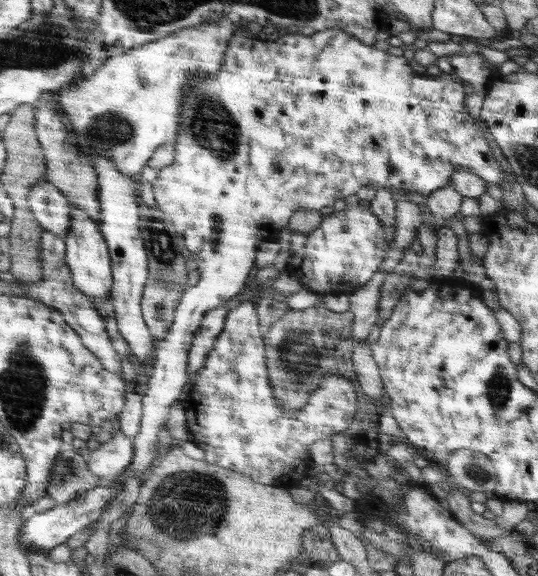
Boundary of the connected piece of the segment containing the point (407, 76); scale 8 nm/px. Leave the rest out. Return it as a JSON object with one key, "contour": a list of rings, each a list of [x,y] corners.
{"contour":[[[246,23],[243,28],[238,27],[232,33],[230,41],[227,42],[223,64],[220,65],[219,71],[215,75],[209,74],[205,77],[192,79],[192,86],[186,90],[186,96],[184,96],[184,110],[180,114],[182,116],[182,122],[180,122],[179,134],[174,142],[174,160],[172,164],[159,169],[157,177],[151,182],[156,207],[162,210],[170,219],[177,234],[181,236],[187,230],[196,229],[202,234],[204,244],[202,244],[202,252],[189,254],[194,262],[198,264],[197,270],[200,272],[200,280],[196,286],[187,286],[185,288],[181,302],[175,309],[172,327],[167,330],[163,339],[156,342],[154,363],[148,372],[148,389],[146,389],[143,395],[140,431],[138,431],[138,434],[133,439],[135,448],[133,461],[122,474],[116,476],[117,481],[111,487],[99,487],[96,485],[92,489],[87,490],[83,495],[76,497],[73,501],[56,505],[52,509],[40,513],[30,513],[23,521],[23,528],[19,532],[21,551],[26,556],[32,551],[49,552],[50,549],[55,549],[56,545],[67,542],[70,536],[82,532],[86,526],[92,526],[92,524],[95,524],[99,520],[101,514],[103,514],[103,510],[107,508],[107,504],[111,502],[113,494],[117,490],[121,490],[129,478],[140,478],[144,480],[149,469],[160,457],[160,454],[157,452],[157,440],[159,440],[159,434],[161,433],[160,427],[168,422],[171,406],[183,398],[184,393],[182,392],[182,388],[184,388],[188,379],[188,351],[191,350],[192,339],[195,333],[200,329],[202,318],[208,314],[208,311],[227,305],[228,298],[236,296],[244,288],[244,284],[248,280],[248,274],[250,274],[250,270],[254,266],[254,258],[256,258],[256,250],[254,248],[258,248],[258,244],[266,242],[266,240],[277,240],[281,229],[290,223],[291,215],[296,211],[300,209],[319,211],[324,206],[332,207],[336,200],[342,200],[346,196],[356,194],[362,186],[371,186],[375,190],[380,188],[409,190],[410,192],[419,192],[427,196],[431,192],[450,183],[450,177],[457,168],[471,170],[488,184],[498,185],[503,181],[504,171],[486,140],[483,122],[478,121],[477,123],[473,123],[472,117],[468,115],[468,112],[464,108],[467,94],[464,92],[464,85],[459,76],[442,72],[438,76],[417,73],[410,68],[409,62],[405,57],[390,55],[387,51],[376,49],[374,45],[360,42],[341,28],[328,28],[323,31],[316,31],[313,35],[302,35],[301,32],[295,30],[289,32],[282,31],[282,35],[274,38],[273,41],[265,40],[262,35],[253,35],[252,30],[248,28],[248,23]]]}

